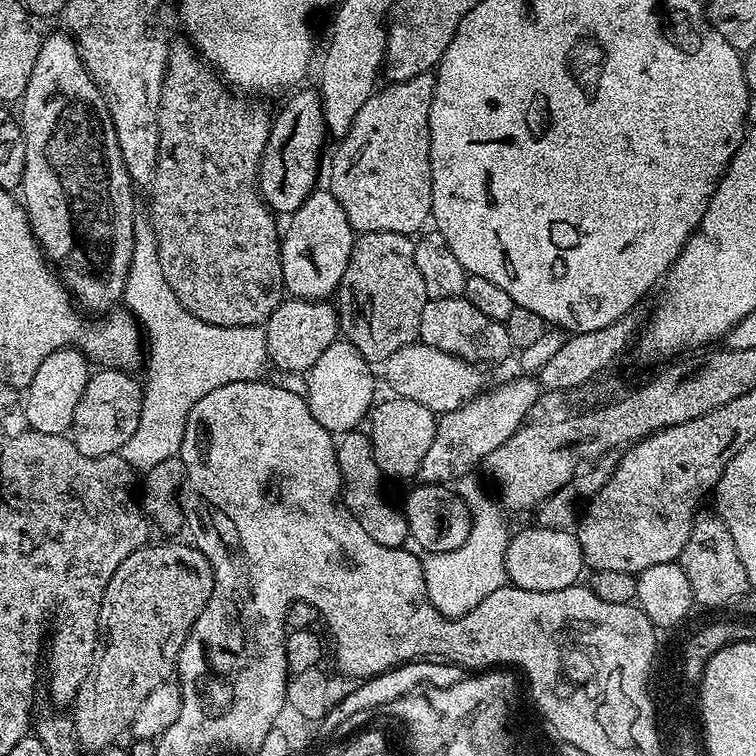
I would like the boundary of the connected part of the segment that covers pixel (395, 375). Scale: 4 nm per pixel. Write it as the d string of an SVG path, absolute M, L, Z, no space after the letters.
M419 342L402 346L402 350L390 354L390 358L382 361L382 368L384 380L393 388L396 396L422 402L437 414L450 414L458 410L458 406L470 402L486 388L484 376L480 373L483 371L472 361L446 354L442 350L434 350L434 346Z

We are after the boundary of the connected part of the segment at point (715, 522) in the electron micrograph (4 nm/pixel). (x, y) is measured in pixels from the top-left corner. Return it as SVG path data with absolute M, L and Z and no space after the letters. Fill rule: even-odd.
M719 514L711 515L697 515L678 563L689 579L693 601L704 608L720 608L723 604L731 605L740 595L746 594L750 585L746 566L742 566L742 558L738 558L738 546L734 546L726 522Z

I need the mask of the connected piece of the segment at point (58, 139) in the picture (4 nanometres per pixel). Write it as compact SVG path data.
M59 31L54 33L53 36L45 35L41 39L38 62L34 62L34 70L30 70L26 90L18 104L18 107L20 107L18 123L26 138L26 174L22 178L19 191L24 192L24 196L22 195L24 211L28 213L32 233L43 248L49 265L58 273L64 287L68 289L74 297L75 303L81 309L87 310L89 308L92 311L89 313L100 314L105 310L115 309L123 301L126 274L130 270L132 251L134 250L134 218L138 214L138 208L136 208L132 198L133 182L128 176L126 162L122 162L122 150L118 150L118 138L114 134L114 122L110 118L108 103L104 101L104 95L100 92L98 85L92 81L92 75L86 70L75 40L68 35L67 31Z

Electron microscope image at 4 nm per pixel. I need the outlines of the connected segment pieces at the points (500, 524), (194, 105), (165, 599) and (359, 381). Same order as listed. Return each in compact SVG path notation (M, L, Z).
M480 500L476 505L471 505L469 537L466 538L465 544L450 556L450 560L456 563L456 568L460 572L436 572L437 557L432 554L423 557L426 594L432 605L449 618L466 615L470 610L474 610L474 606L478 606L478 602L482 602L482 598L494 594L494 590L509 583L507 572L501 569L504 567L510 531L508 532L508 524L504 521L505 513L501 505L493 500Z
M182 40L169 45L168 68L164 75L162 86L162 98L160 99L160 149L156 159L156 171L152 173L152 212L150 219L152 228L156 231L156 245L158 246L158 258L162 262L162 274L166 274L166 282L170 282L170 290L178 294L178 302L186 306L194 318L202 318L202 322L210 322L214 326L257 326L263 325L270 314L286 298L284 279L282 278L282 262L280 261L281 229L276 229L277 217L274 215L268 203L260 194L260 163L262 154L266 150L268 132L272 128L270 112L260 104L251 104L251 99L240 94L228 96L229 89L222 83L221 77L201 58L196 49Z
M149 542L142 545L138 550L134 550L124 559L122 566L118 566L118 570L114 570L114 574L110 578L110 582L106 582L106 590L102 594L102 606L98 614L98 634L96 635L96 648L92 652L92 661L90 662L90 670L86 674L86 678L82 682L82 686L78 690L74 707L71 709L70 728L80 739L80 744L88 752L103 753L104 749L113 747L117 743L116 736L120 736L123 732L127 733L134 722L134 714L138 714L138 706L142 706L142 701L146 699L146 694L150 694L150 690L154 690L159 684L165 683L175 673L176 659L182 650L182 646L186 642L186 638L190 634L190 630L194 626L194 622L198 618L198 614L202 614L202 610L206 606L206 602L212 593L214 586L214 578L212 577L212 567L206 557L201 554L191 543L185 544L155 544Z
M337 340L328 344L305 377L304 397L320 426L333 434L343 434L357 429L361 425L359 423L367 419L376 400L376 386L370 368L369 361L348 341Z

